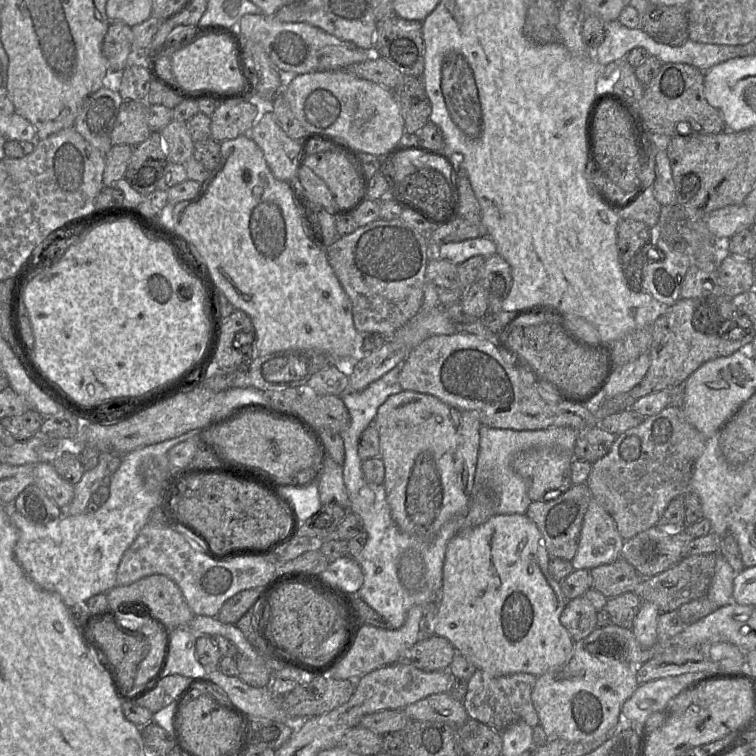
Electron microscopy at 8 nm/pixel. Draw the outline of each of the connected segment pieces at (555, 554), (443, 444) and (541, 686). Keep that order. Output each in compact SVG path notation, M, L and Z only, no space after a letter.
M586 483L572 485L558 497L548 501L532 501L527 508L526 515L536 524L542 537L543 544L550 558L560 558L571 561L578 548L580 532L584 515L587 511L592 495Z
M414 391L391 395L378 409L375 425L385 466L384 486L391 516L404 533L432 542L448 520L465 513L471 501L482 423L476 412L457 409L438 398Z
M576 641L574 654L565 665L537 677L531 699L549 739L586 742L612 736L619 729L621 708L638 686L633 664L594 656Z

